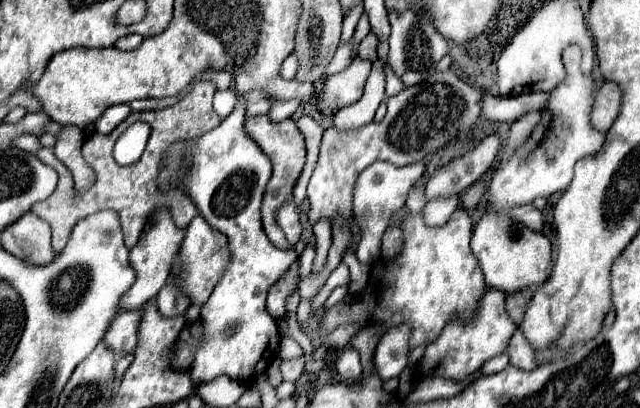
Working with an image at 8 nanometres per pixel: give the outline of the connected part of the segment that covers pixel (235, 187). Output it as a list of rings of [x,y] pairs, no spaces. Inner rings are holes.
[[[239,103],[233,113],[221,121],[209,133],[197,139],[177,143],[167,153],[161,173],[159,189],[167,193],[175,181],[175,171],[179,169],[179,157],[189,159],[189,167],[181,181],[175,185],[183,189],[189,199],[197,205],[205,221],[229,237],[231,253],[237,261],[229,263],[229,271],[213,289],[209,301],[201,309],[203,339],[199,351],[195,353],[193,365],[189,367],[193,383],[201,385],[219,375],[227,375],[237,381],[247,381],[261,369],[261,373],[273,363],[279,349],[279,329],[277,321],[267,313],[265,299],[269,287],[287,271],[287,267],[297,259],[295,251],[277,249],[269,243],[261,227],[261,199],[265,185],[271,177],[271,161],[259,151],[257,143],[249,139],[243,131],[245,105]]]

